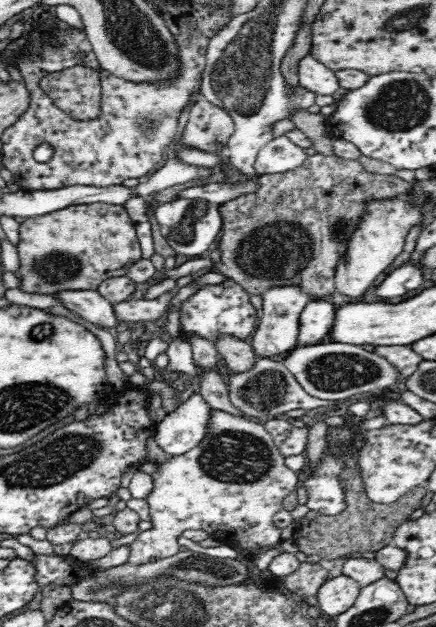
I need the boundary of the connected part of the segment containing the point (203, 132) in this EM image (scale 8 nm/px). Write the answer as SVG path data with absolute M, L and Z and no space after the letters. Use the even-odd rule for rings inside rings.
M201 97L191 107L181 143L197 147L202 151L214 151L215 141L227 145L228 137L234 133L234 120L221 107Z

